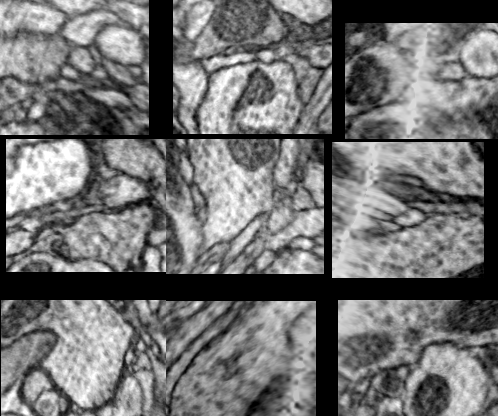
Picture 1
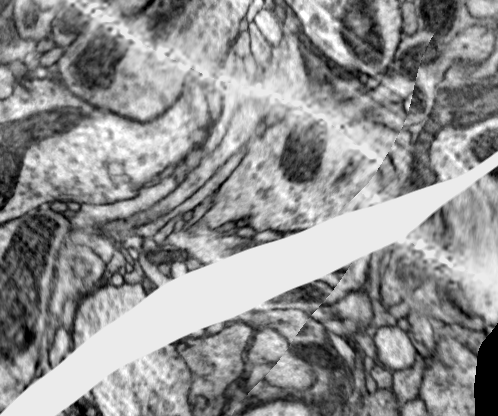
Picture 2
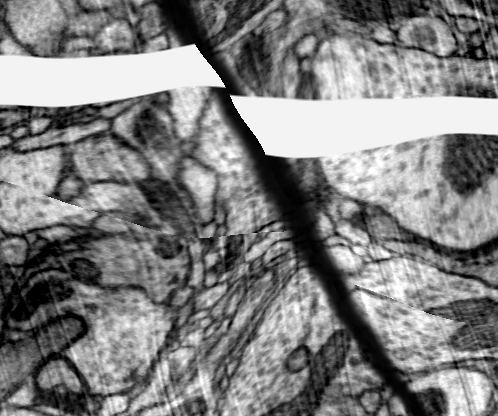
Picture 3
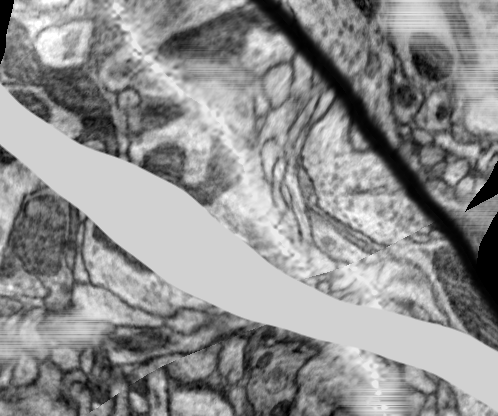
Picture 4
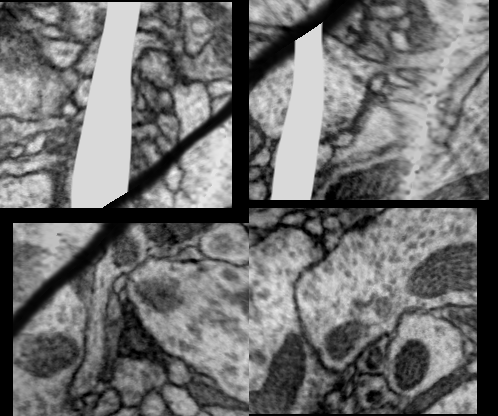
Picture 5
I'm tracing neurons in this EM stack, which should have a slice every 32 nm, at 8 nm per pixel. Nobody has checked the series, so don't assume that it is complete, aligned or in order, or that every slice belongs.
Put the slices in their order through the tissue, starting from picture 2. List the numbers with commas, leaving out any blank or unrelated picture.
2, 1, 5, 4, 3

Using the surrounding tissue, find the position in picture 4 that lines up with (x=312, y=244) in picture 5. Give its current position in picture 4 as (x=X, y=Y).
(x=337, y=110)

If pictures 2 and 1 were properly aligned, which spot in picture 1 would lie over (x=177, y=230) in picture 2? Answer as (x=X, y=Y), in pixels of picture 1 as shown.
(x=198, y=265)

